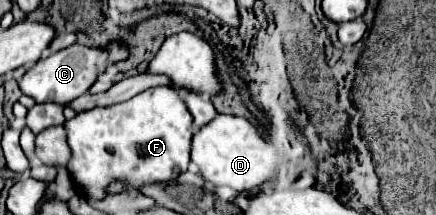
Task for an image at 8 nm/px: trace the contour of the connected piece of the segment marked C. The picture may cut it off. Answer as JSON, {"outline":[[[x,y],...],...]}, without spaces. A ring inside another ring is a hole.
{"outline":[[[113,43],[105,49],[93,49],[93,47],[83,47],[83,45],[71,45],[63,51],[57,51],[45,59],[39,59],[33,67],[27,69],[27,73],[19,79],[19,89],[23,95],[33,97],[37,103],[67,103],[85,93],[93,83],[99,73],[103,73],[109,65],[117,61],[125,61],[129,57],[127,49],[121,43]]]}

